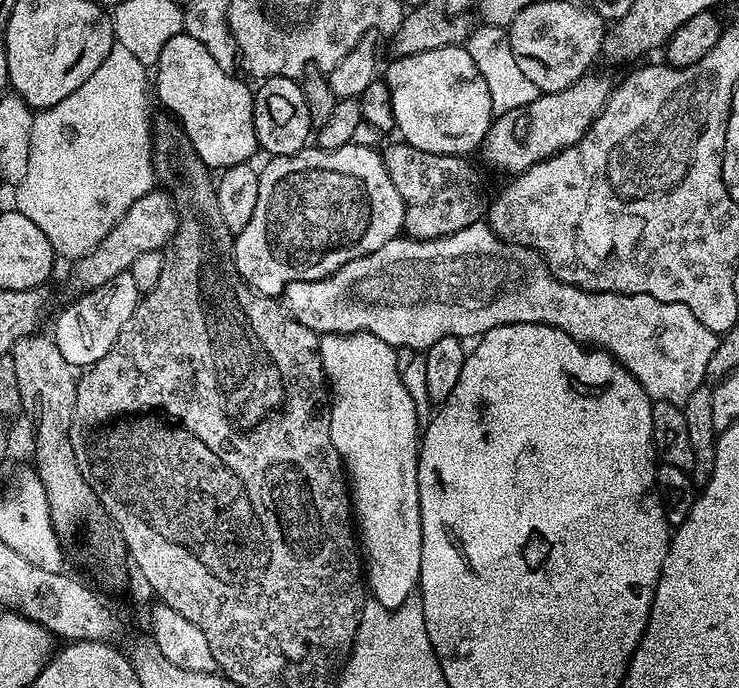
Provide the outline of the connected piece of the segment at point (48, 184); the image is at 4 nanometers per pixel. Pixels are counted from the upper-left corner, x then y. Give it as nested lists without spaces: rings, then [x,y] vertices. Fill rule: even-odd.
[[[113,43],[110,54],[62,102],[39,109],[33,115],[30,130],[30,166],[26,178],[15,185],[15,211],[26,214],[42,234],[46,234],[57,257],[75,262],[94,250],[115,224],[123,218],[130,206],[153,191],[156,175],[152,166],[152,124],[148,120],[150,100],[150,72],[145,64],[126,50],[126,46]]]

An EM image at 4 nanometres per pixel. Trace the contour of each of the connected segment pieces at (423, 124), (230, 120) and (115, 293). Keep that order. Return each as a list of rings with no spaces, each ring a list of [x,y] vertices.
[[[438,44],[434,50],[426,50],[422,54],[410,54],[409,56],[397,56],[389,59],[388,69],[382,72],[382,79],[388,86],[389,92],[392,94],[392,123],[395,131],[400,131],[399,139],[403,143],[414,146],[418,150],[426,150],[430,154],[446,154],[447,156],[464,156],[472,154],[472,152],[483,145],[486,134],[490,130],[494,113],[492,111],[492,103],[490,102],[490,90],[486,87],[486,78],[482,78],[482,73],[479,72],[478,66],[474,66],[474,58],[470,58],[467,47],[460,46],[444,46]]]
[[[183,31],[170,38],[166,46],[162,46],[160,57],[154,65],[155,99],[157,96],[173,112],[169,113],[184,129],[198,158],[209,170],[223,170],[235,164],[247,164],[253,159],[251,156],[258,152],[252,113],[254,92],[251,87],[248,89],[238,77],[239,75],[222,70],[222,66],[218,66],[218,62],[214,62],[214,58],[206,50],[206,46],[202,46],[202,42],[190,38]]]
[[[131,271],[118,274],[97,289],[77,295],[77,300],[69,308],[62,309],[56,320],[54,339],[62,358],[66,358],[66,362],[76,370],[96,364],[98,358],[102,358],[110,346],[114,346],[122,326],[126,326],[126,321],[140,303],[141,295],[138,286],[134,286]]]

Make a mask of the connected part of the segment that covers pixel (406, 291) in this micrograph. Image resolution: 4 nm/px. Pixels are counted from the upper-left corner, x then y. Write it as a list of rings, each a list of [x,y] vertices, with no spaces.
[[[484,222],[471,224],[466,226],[466,230],[458,230],[454,234],[443,236],[437,240],[397,238],[386,242],[386,246],[382,246],[382,250],[374,250],[374,254],[354,258],[354,262],[346,262],[346,266],[342,266],[337,272],[326,278],[287,284],[282,293],[282,307],[293,320],[296,320],[302,326],[306,326],[314,333],[369,332],[374,334],[374,338],[382,338],[382,342],[386,342],[391,348],[397,350],[403,350],[403,348],[425,350],[432,347],[438,339],[447,336],[479,338],[485,332],[494,330],[499,324],[545,324],[546,326],[554,326],[558,330],[570,334],[570,338],[574,338],[579,344],[591,346],[593,349],[603,350],[611,354],[640,383],[642,390],[646,390],[646,394],[652,401],[661,400],[662,402],[670,402],[681,406],[688,401],[690,394],[694,394],[694,390],[698,390],[705,383],[706,366],[710,366],[710,354],[714,354],[718,339],[717,333],[706,330],[706,326],[702,326],[702,322],[698,322],[698,318],[694,318],[694,314],[690,314],[690,310],[681,304],[658,302],[658,298],[650,298],[646,294],[630,294],[627,296],[617,292],[587,292],[573,284],[564,284],[548,269],[548,264],[540,257],[535,248],[527,248],[521,244],[511,244],[509,240],[503,240]]]

